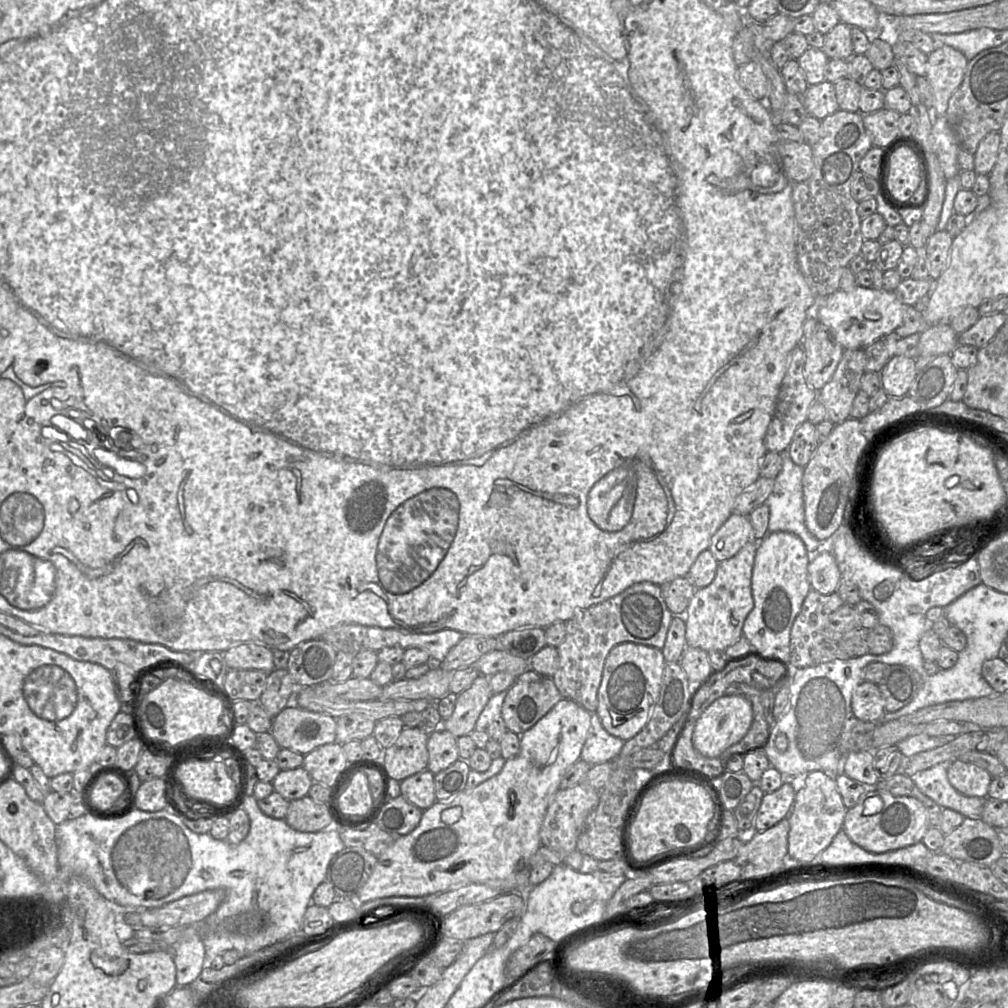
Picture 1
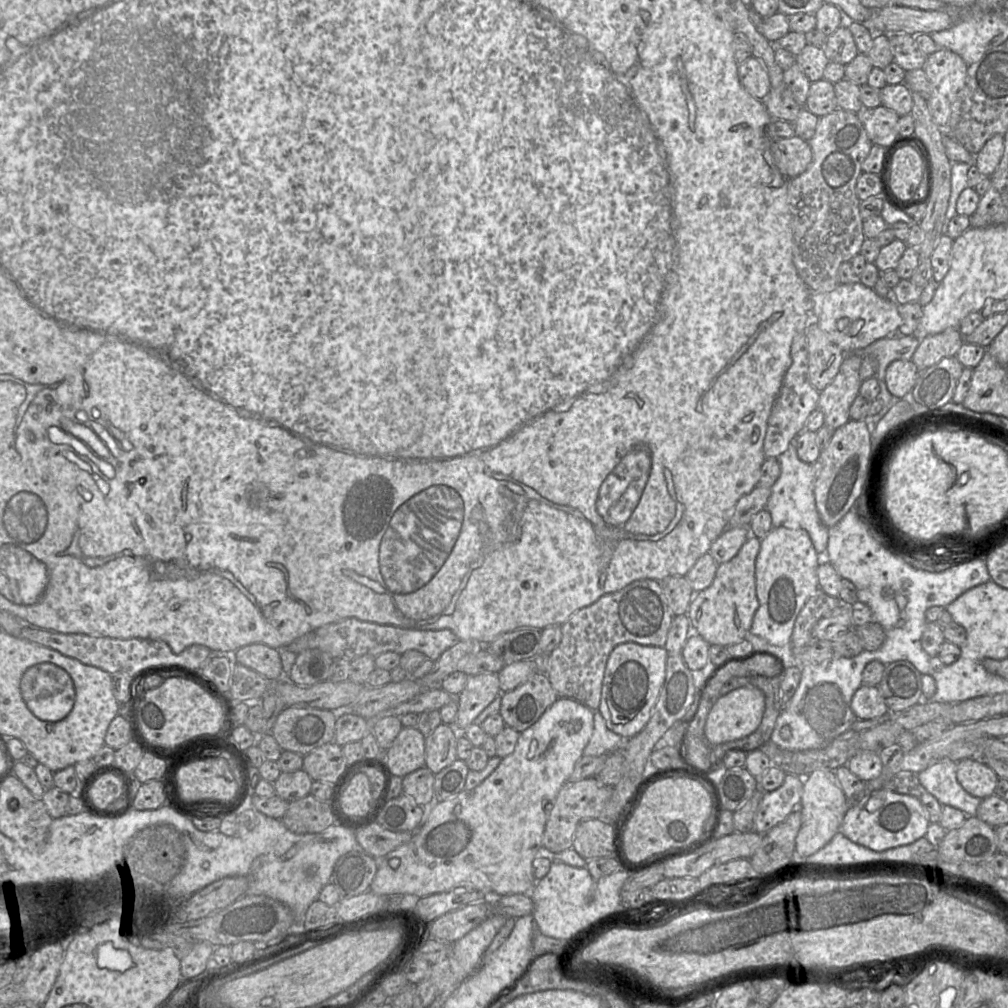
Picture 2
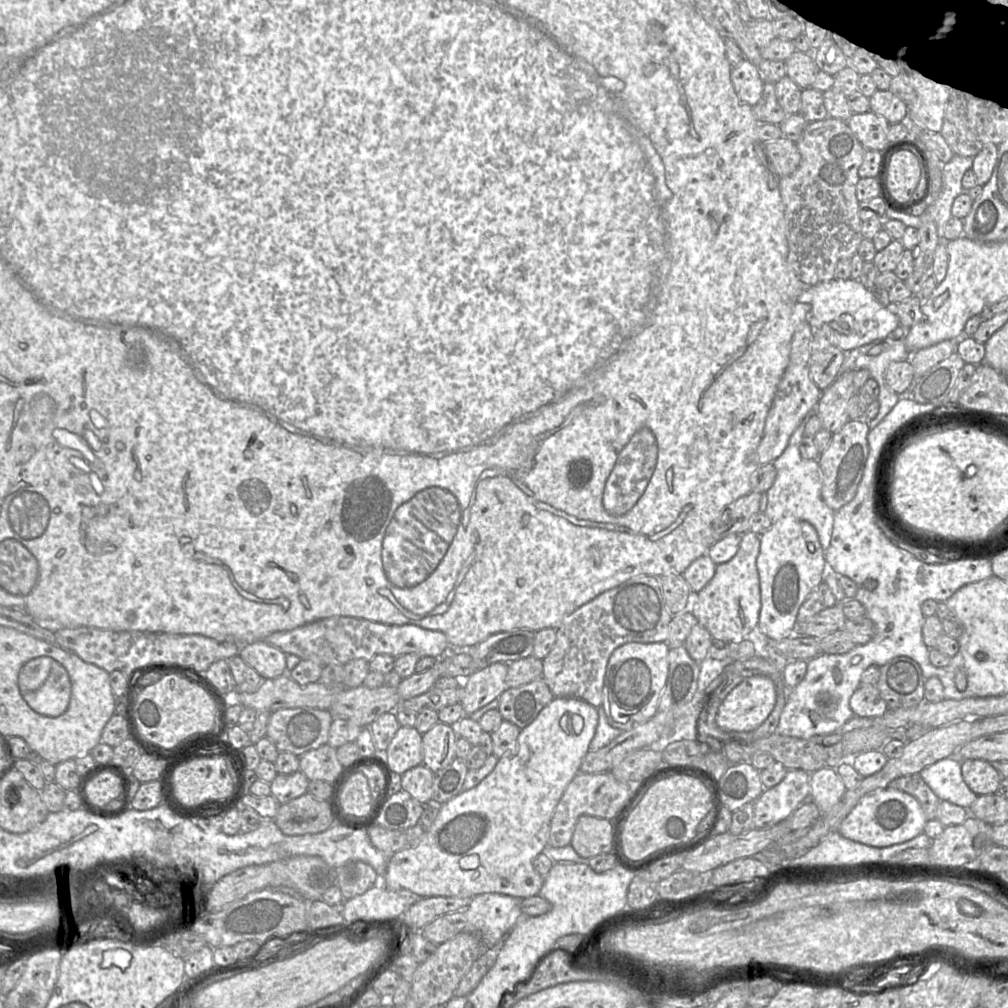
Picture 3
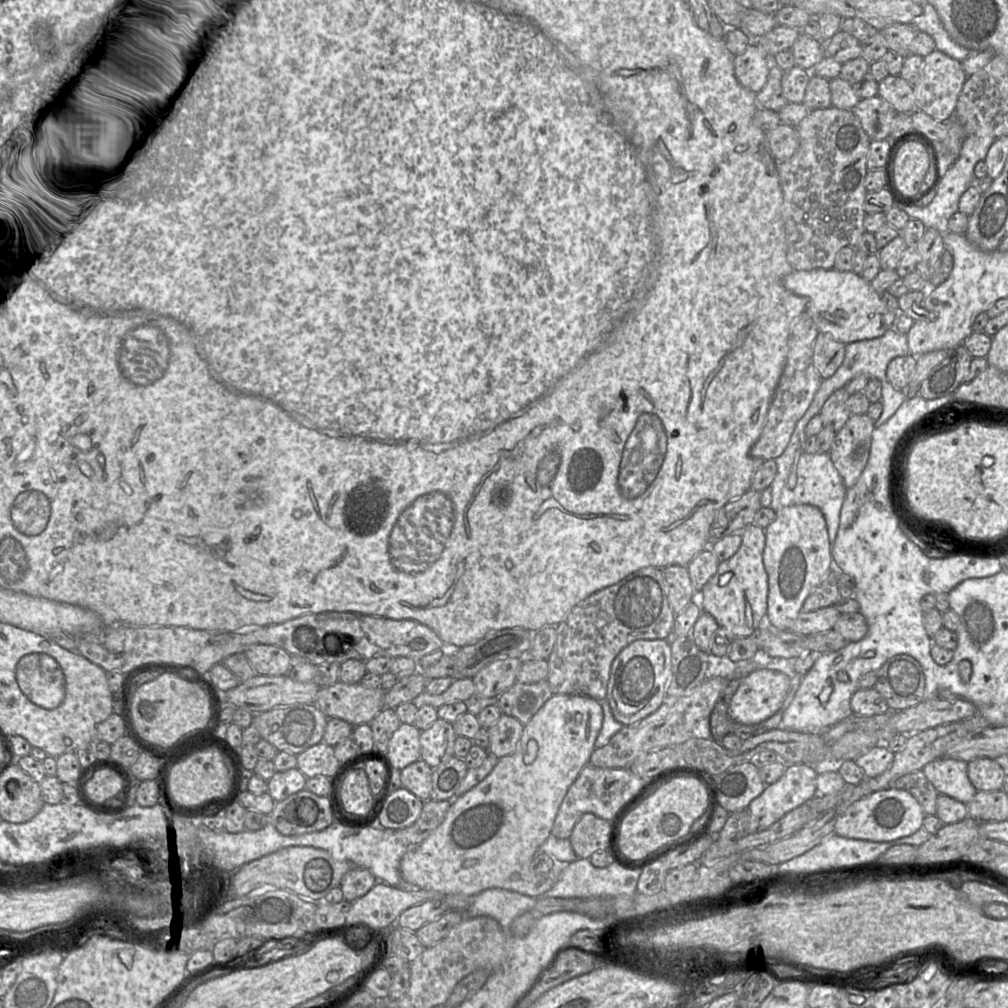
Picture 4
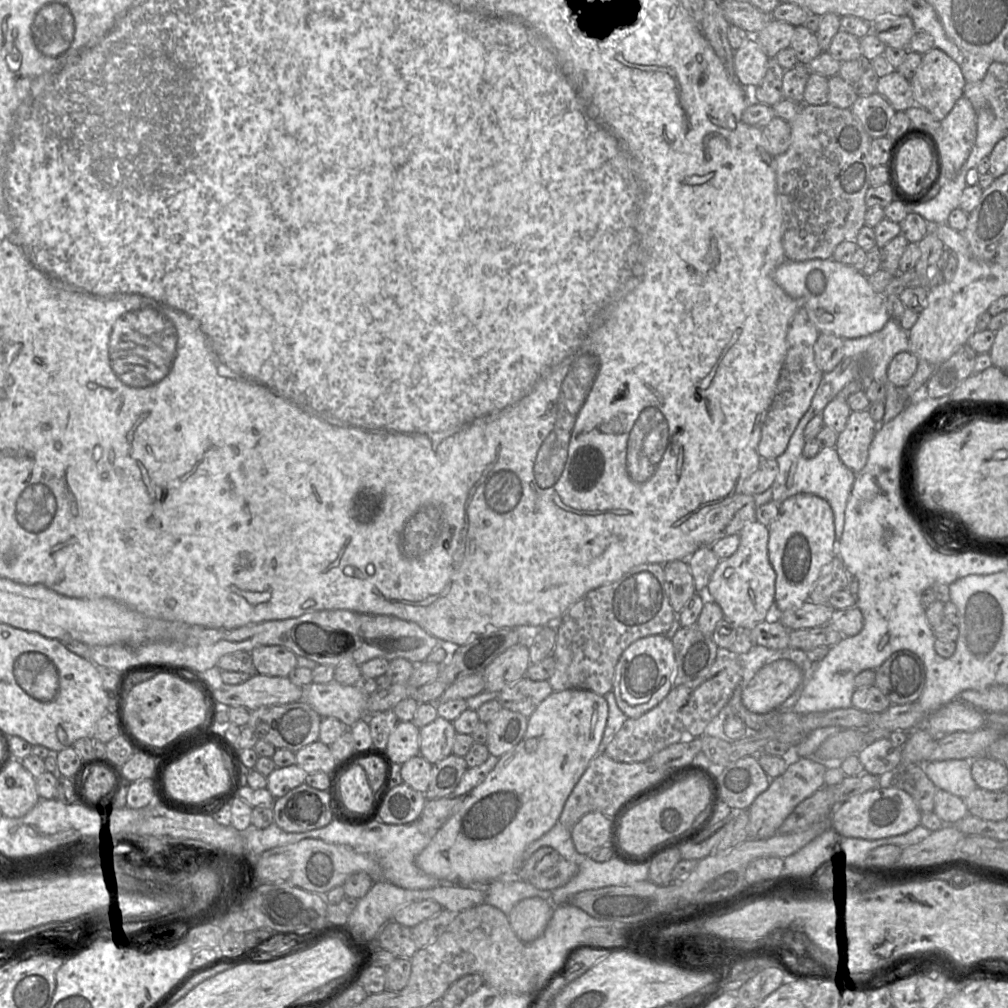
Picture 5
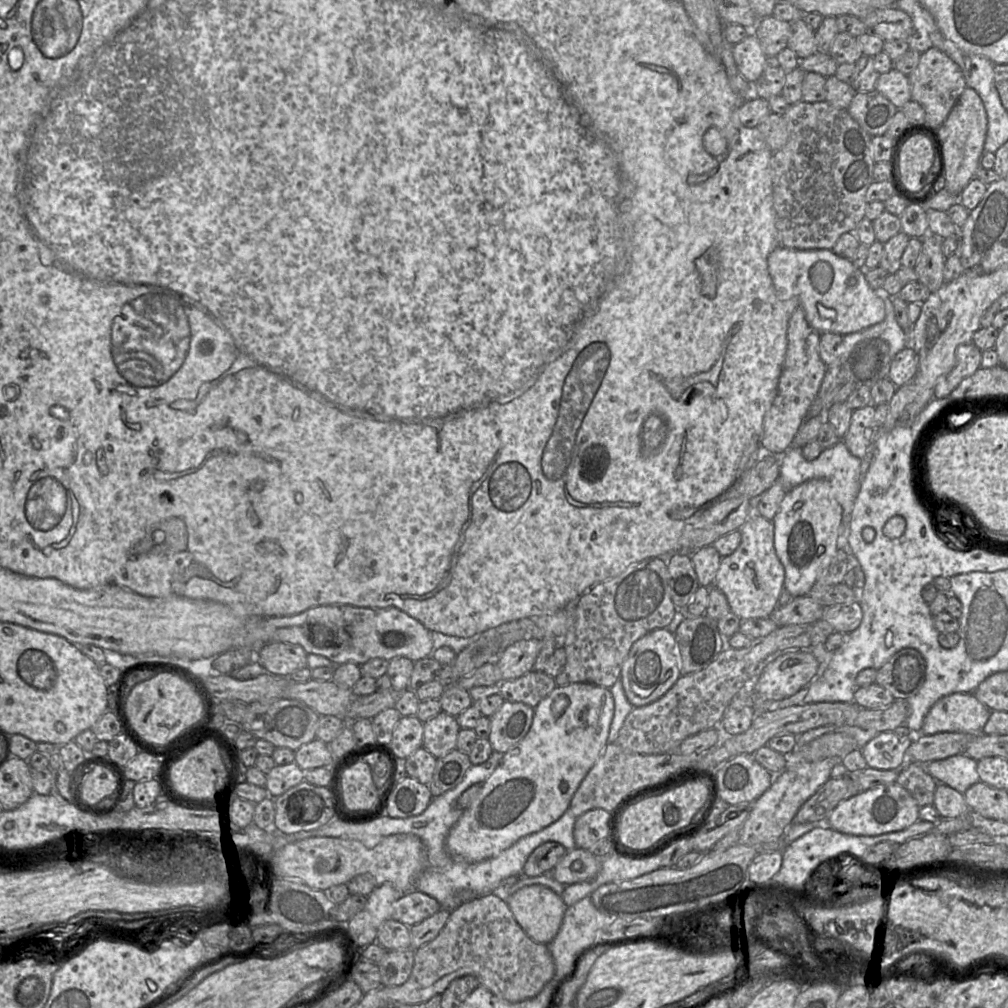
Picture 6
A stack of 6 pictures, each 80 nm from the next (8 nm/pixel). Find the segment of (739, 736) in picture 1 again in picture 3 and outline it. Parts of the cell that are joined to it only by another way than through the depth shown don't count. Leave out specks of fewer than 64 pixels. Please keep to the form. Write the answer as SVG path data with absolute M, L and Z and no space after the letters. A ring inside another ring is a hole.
M746 677L719 706L716 724L724 731L753 731L768 718L775 703L776 690L770 677Z

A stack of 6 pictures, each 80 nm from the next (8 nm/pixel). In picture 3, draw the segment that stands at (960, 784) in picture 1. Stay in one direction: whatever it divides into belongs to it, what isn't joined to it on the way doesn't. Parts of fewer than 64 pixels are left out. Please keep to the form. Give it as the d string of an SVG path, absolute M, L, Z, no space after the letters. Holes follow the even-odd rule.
M982 759L962 760L961 774L966 785L977 796L996 793L1002 779L997 764Z

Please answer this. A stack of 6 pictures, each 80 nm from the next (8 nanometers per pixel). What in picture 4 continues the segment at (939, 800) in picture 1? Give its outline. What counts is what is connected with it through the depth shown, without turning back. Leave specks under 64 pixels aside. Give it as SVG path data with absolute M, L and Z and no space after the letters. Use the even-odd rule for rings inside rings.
M941 757L926 764L923 773L938 794L949 796L967 804L977 790L967 775L967 763L949 757Z

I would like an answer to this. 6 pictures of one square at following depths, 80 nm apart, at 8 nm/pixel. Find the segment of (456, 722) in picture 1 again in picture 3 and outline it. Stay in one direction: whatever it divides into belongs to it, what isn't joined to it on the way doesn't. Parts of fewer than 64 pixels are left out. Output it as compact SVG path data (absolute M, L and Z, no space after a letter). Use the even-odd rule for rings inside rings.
M493 663L479 669L463 681L464 696L460 702L464 716L471 716L489 704L508 689L505 678L508 671L506 663Z

